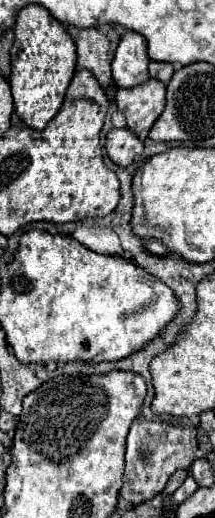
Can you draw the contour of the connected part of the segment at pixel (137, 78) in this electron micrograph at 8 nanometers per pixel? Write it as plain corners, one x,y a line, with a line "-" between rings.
127,31
119,41
115,59
111,63
115,85
129,89
145,83
149,79
147,65
149,65
149,57
147,57
145,39
139,33

